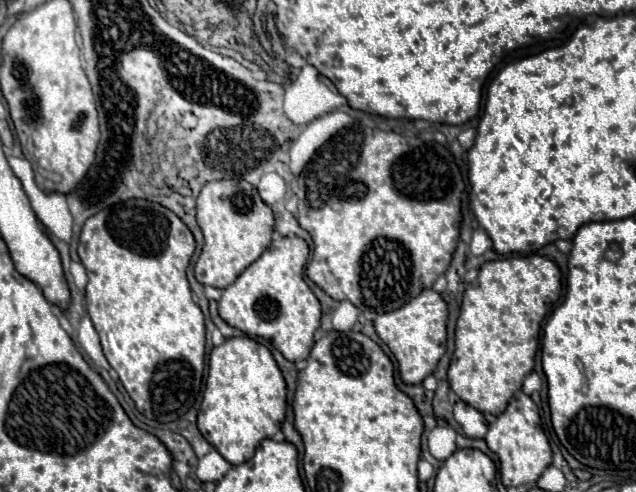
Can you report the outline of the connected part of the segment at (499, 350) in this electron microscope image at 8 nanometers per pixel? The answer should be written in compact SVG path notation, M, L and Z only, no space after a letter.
M512 256L504 260L486 262L480 266L474 282L466 286L460 316L456 320L456 336L454 336L454 356L448 368L448 382L452 392L472 408L482 414L502 414L512 394L522 388L524 376L532 372L534 358L538 350L540 326L546 314L552 310L560 296L560 270L552 260L542 256Z

